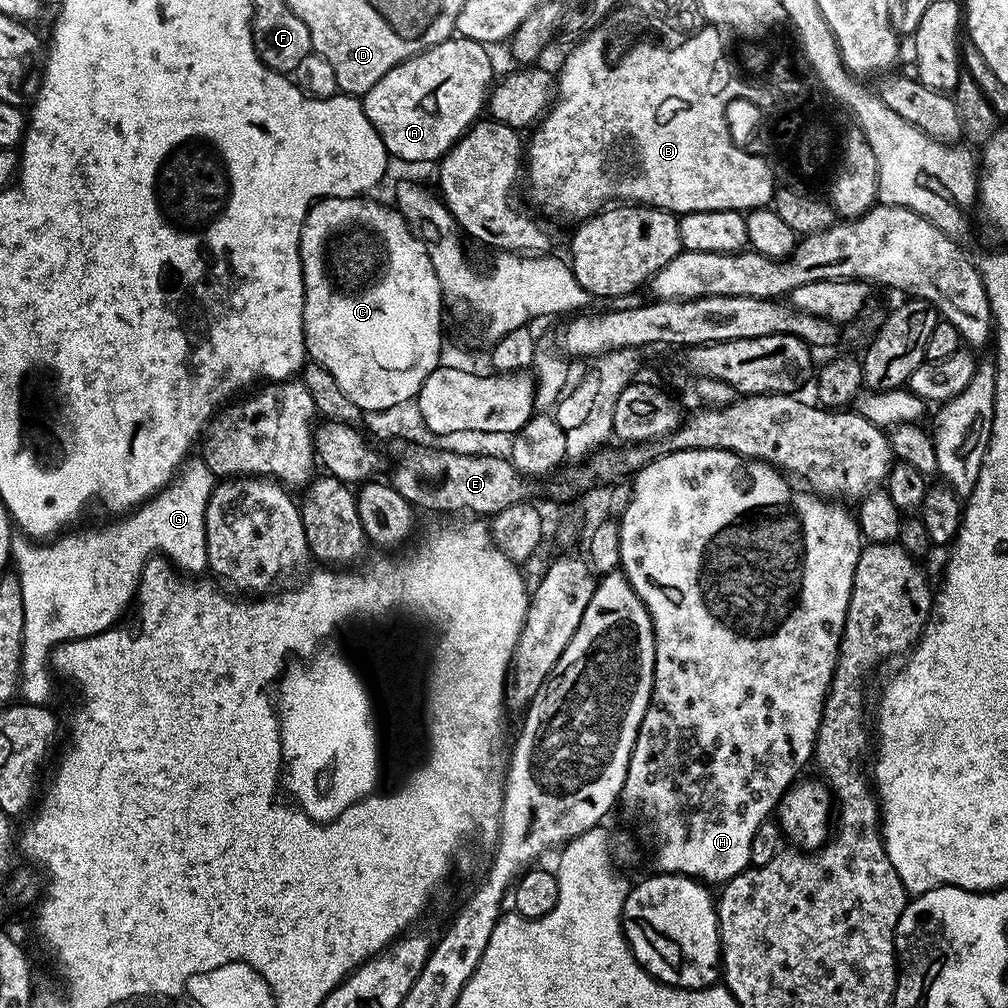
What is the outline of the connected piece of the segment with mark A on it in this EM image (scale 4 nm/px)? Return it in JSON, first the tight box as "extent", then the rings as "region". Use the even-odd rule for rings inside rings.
{"extent":[364,40,494,164],"region":[[[444,40],[390,70],[374,87],[364,93],[364,113],[366,118],[370,118],[374,130],[378,130],[389,157],[396,159],[397,156],[398,159],[409,160],[412,164],[424,164],[427,160],[436,162],[459,143],[461,136],[481,119],[494,84],[492,60],[488,57],[488,52],[485,45],[473,40]]]}

